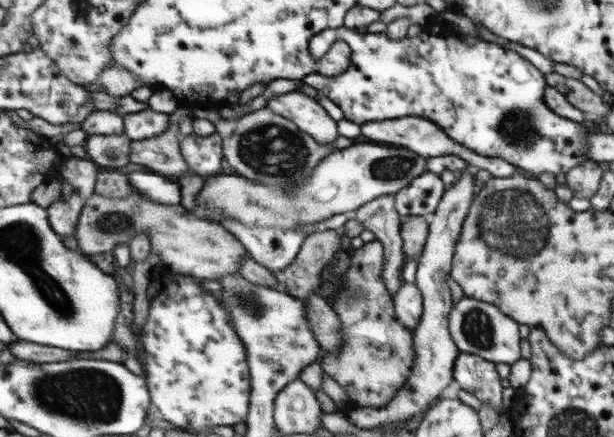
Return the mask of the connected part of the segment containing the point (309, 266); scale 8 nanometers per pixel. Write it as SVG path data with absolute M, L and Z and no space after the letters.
M327 230L310 234L300 246L299 252L286 269L272 272L288 294L299 299L308 297L320 289L322 271L334 261L340 245L340 232Z

